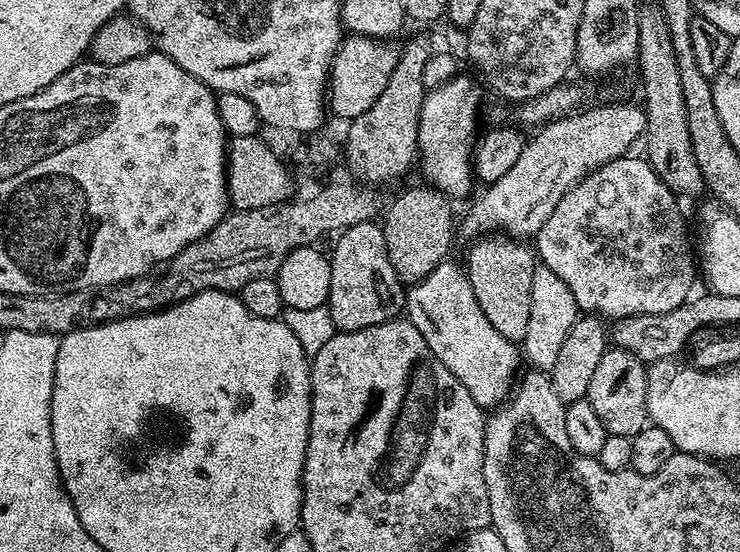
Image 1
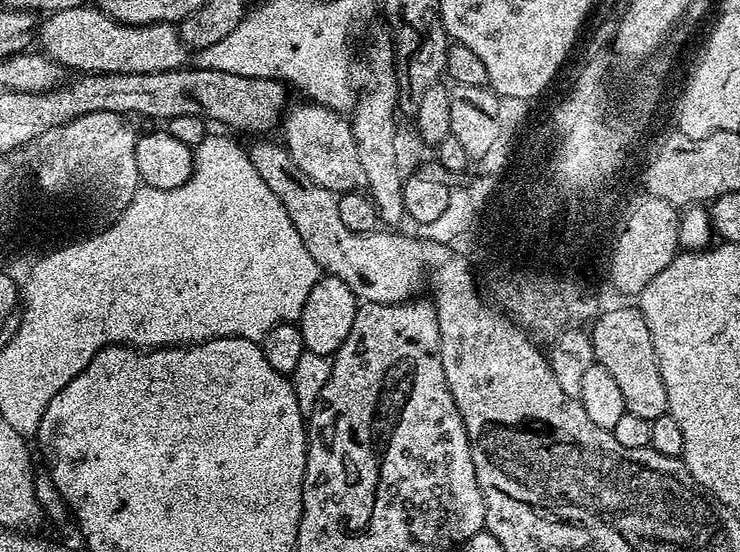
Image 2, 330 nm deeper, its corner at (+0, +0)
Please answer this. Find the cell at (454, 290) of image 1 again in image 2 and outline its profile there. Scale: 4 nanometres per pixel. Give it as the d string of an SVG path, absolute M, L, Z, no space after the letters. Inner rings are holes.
M311 102L303 103L297 108L289 107L282 116L282 143L290 158L294 158L298 170L331 192L364 192L368 179L366 170L362 170L362 162L358 162L358 146L354 142L351 123L332 108Z

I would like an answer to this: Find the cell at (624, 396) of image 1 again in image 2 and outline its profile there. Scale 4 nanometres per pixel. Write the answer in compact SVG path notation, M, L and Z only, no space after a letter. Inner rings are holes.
M639 307L611 311L602 314L590 328L595 363L606 366L606 371L615 379L622 393L624 411L638 414L638 418L653 420L668 411L666 386L658 370L658 358L654 354L654 342L650 342L650 330Z

